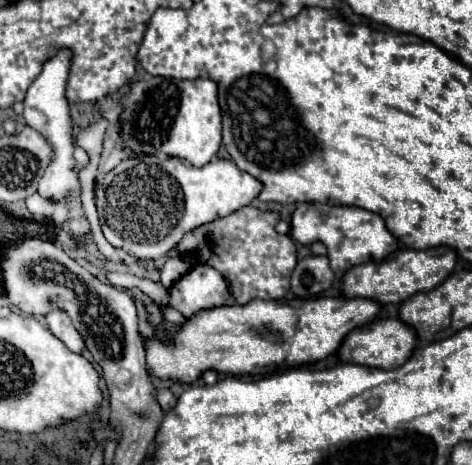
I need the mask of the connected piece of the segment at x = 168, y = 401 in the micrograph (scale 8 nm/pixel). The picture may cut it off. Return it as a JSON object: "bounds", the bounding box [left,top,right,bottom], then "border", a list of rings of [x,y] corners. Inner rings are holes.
{"bounds":[156,388,177,411],"border":[[[158,388],[156,389],[156,399],[165,411],[172,409],[175,401],[177,400],[170,390]]]}

